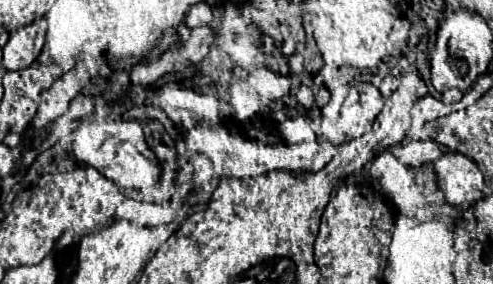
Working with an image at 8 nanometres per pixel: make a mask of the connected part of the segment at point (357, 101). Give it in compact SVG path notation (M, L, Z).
M359 84L359 88L351 88L347 100L343 102L337 124L323 120L321 124L323 140L335 146L359 138L361 134L371 130L371 124L375 122L381 108L383 108L383 96L375 86Z

